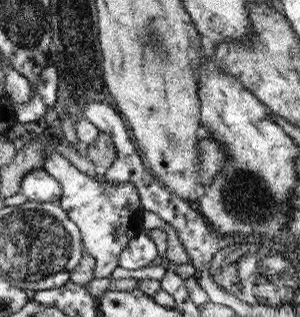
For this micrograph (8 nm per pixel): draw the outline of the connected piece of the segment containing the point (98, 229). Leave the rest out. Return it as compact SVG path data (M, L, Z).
M55 149L47 151L43 169L63 186L63 196L58 203L79 226L84 252L95 258L95 277L109 277L117 269L121 252L129 241L147 231L141 223L143 206L140 204L137 188L131 182L113 184L106 181L104 175L91 177L87 173L81 173L63 153Z

